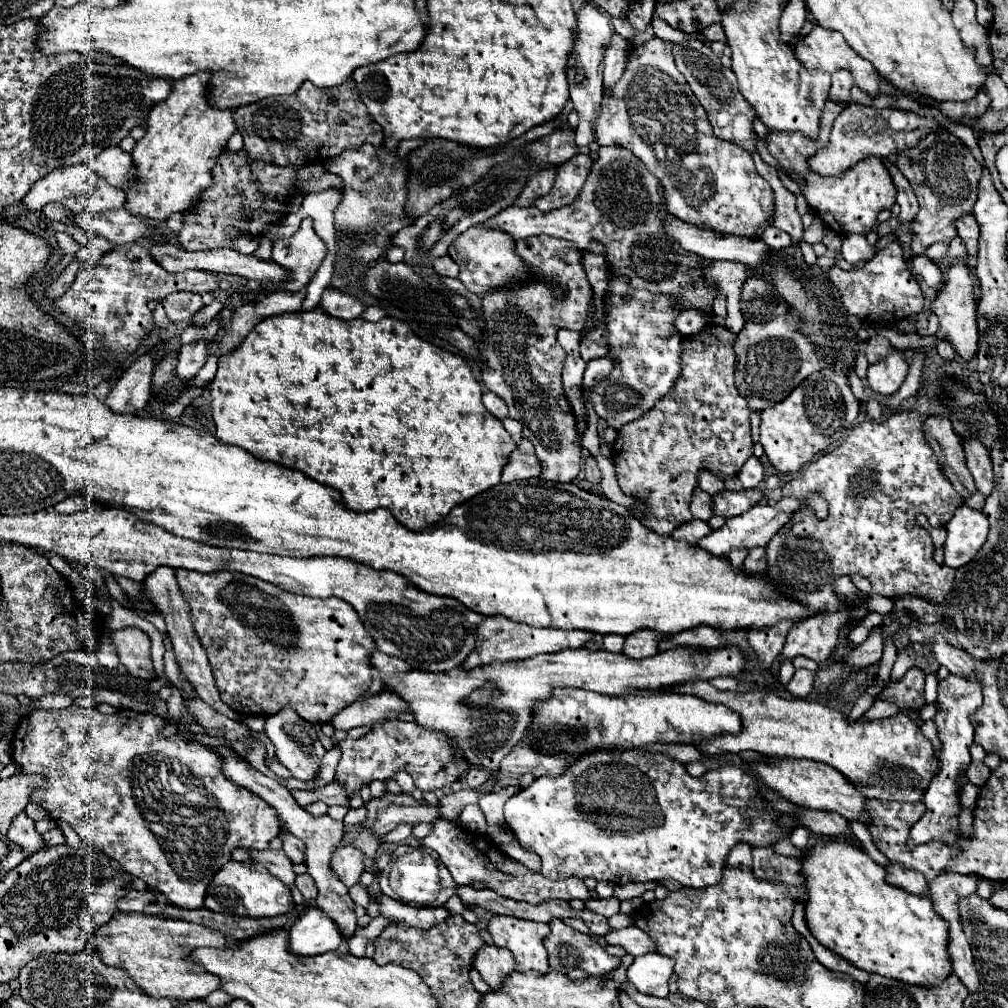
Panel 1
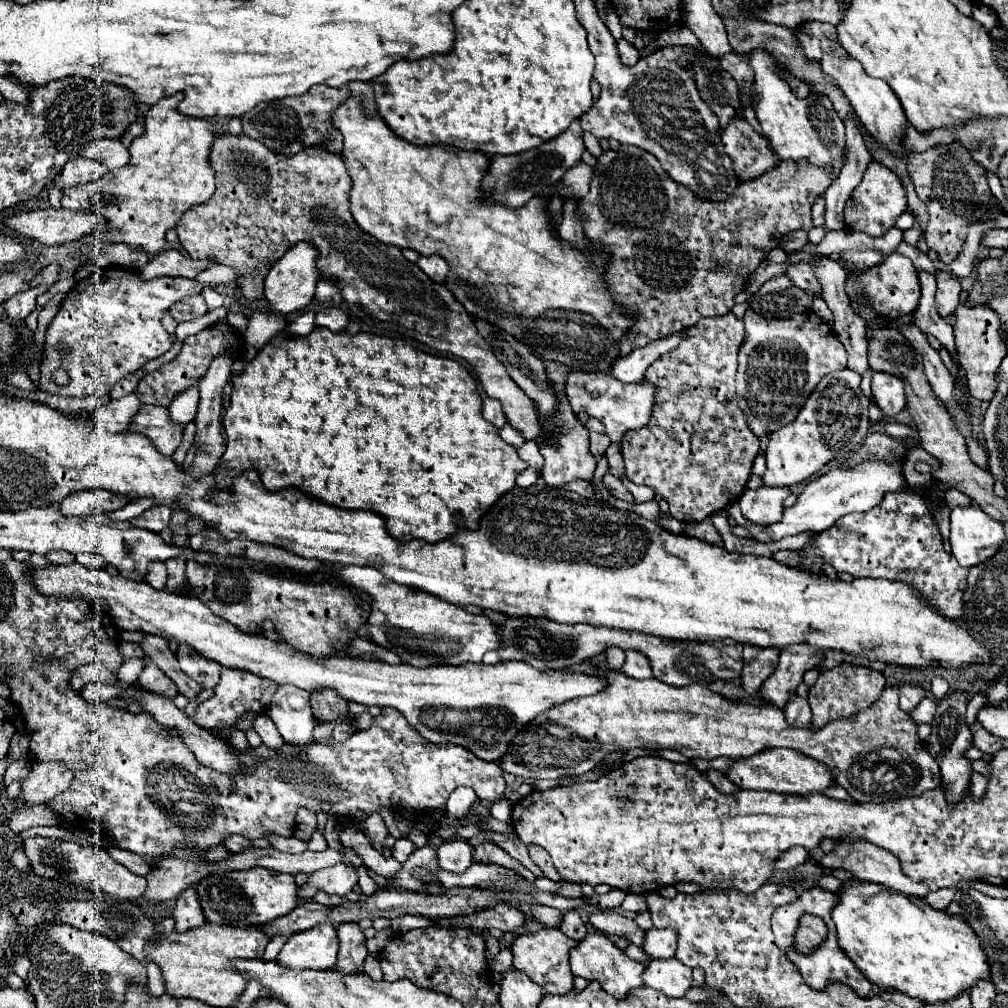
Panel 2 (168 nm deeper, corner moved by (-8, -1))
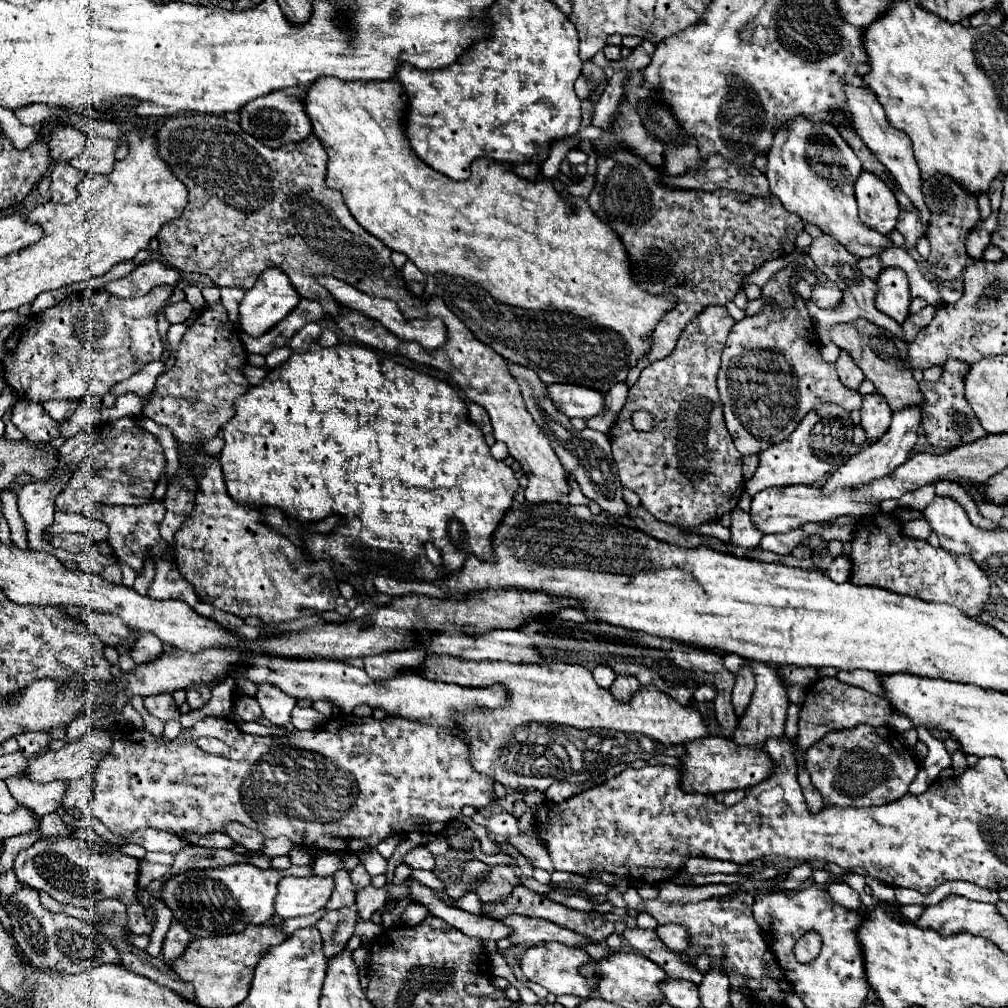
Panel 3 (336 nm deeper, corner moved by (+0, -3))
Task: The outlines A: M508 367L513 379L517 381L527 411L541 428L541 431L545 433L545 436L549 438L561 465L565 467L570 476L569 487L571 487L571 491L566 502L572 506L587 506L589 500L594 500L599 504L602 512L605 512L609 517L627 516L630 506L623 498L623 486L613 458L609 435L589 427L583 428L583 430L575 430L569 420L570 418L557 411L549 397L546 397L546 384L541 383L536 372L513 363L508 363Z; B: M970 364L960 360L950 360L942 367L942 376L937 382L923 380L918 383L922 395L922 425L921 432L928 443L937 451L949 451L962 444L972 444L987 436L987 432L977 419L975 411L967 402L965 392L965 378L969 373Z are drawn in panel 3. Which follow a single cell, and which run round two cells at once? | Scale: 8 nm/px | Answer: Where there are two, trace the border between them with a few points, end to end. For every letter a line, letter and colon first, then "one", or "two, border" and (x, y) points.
A: two, border (570, 477), (573, 478), (573, 482), (589, 499)
B: one

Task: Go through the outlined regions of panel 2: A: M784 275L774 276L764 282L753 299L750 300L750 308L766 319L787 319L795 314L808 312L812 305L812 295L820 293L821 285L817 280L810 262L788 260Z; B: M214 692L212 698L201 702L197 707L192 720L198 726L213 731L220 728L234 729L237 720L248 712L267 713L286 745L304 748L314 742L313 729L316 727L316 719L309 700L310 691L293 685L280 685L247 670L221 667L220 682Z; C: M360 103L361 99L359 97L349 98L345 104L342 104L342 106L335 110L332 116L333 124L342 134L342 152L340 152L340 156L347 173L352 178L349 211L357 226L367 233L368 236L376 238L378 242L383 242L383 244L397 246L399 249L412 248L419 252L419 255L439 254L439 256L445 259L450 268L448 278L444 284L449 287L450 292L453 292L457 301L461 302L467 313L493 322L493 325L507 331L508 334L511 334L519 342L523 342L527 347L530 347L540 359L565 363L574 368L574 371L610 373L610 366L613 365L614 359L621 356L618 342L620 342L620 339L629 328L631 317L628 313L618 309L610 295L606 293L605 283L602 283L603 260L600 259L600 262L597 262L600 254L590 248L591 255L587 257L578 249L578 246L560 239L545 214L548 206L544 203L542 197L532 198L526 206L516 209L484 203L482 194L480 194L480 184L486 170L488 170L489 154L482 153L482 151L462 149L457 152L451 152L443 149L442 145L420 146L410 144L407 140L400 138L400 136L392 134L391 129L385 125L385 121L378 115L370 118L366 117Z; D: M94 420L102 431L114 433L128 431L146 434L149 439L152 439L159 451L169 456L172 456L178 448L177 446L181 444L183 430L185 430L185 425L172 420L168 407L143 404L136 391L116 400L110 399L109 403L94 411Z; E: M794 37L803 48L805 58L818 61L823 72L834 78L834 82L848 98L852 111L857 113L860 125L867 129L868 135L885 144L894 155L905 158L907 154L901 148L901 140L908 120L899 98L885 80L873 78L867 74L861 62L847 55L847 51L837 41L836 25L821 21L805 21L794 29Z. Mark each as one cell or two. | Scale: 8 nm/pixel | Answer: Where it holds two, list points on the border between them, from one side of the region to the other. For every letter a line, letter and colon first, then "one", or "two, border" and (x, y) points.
A: two, border (783, 275), (786, 275), (810, 296)
B: two, border (280, 685), (272, 696), (270, 704), (265, 710), (266, 712)
C: one
D: two, border (142, 403), (128, 424), (128, 430)
E: two, border (847, 55), (839, 56), (829, 51), (819, 61)

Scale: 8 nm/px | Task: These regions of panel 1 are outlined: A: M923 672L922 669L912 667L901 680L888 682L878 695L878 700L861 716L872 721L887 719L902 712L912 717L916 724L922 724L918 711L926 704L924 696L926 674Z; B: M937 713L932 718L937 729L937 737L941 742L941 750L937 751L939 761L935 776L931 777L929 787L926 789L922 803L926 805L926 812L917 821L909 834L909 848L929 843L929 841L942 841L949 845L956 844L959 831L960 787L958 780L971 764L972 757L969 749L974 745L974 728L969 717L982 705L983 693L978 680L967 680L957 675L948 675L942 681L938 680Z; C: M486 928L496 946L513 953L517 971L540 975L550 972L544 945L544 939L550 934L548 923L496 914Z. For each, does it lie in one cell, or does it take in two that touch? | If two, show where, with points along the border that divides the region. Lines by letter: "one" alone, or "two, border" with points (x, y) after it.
A: two, border (878, 700), (886, 699), (892, 701), (900, 711)
B: one
C: one

